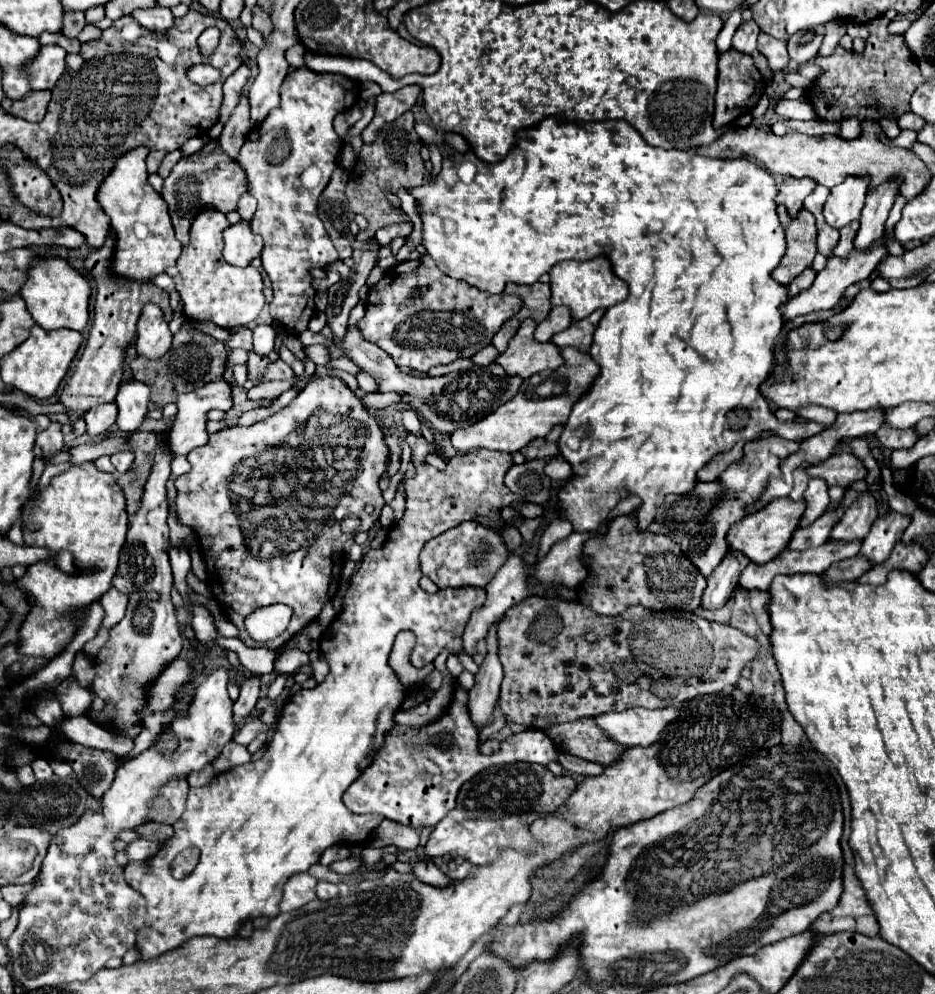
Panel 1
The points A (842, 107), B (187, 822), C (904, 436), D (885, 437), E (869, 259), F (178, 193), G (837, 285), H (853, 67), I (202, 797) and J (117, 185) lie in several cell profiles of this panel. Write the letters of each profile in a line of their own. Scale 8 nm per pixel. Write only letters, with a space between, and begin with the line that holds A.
A H
B I
C D
E G
F
J

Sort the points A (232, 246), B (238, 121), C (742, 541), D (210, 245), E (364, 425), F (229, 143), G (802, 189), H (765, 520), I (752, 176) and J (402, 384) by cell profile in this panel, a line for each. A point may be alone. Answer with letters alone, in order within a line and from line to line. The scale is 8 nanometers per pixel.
A
B F
C H
D
E
G
I
J

